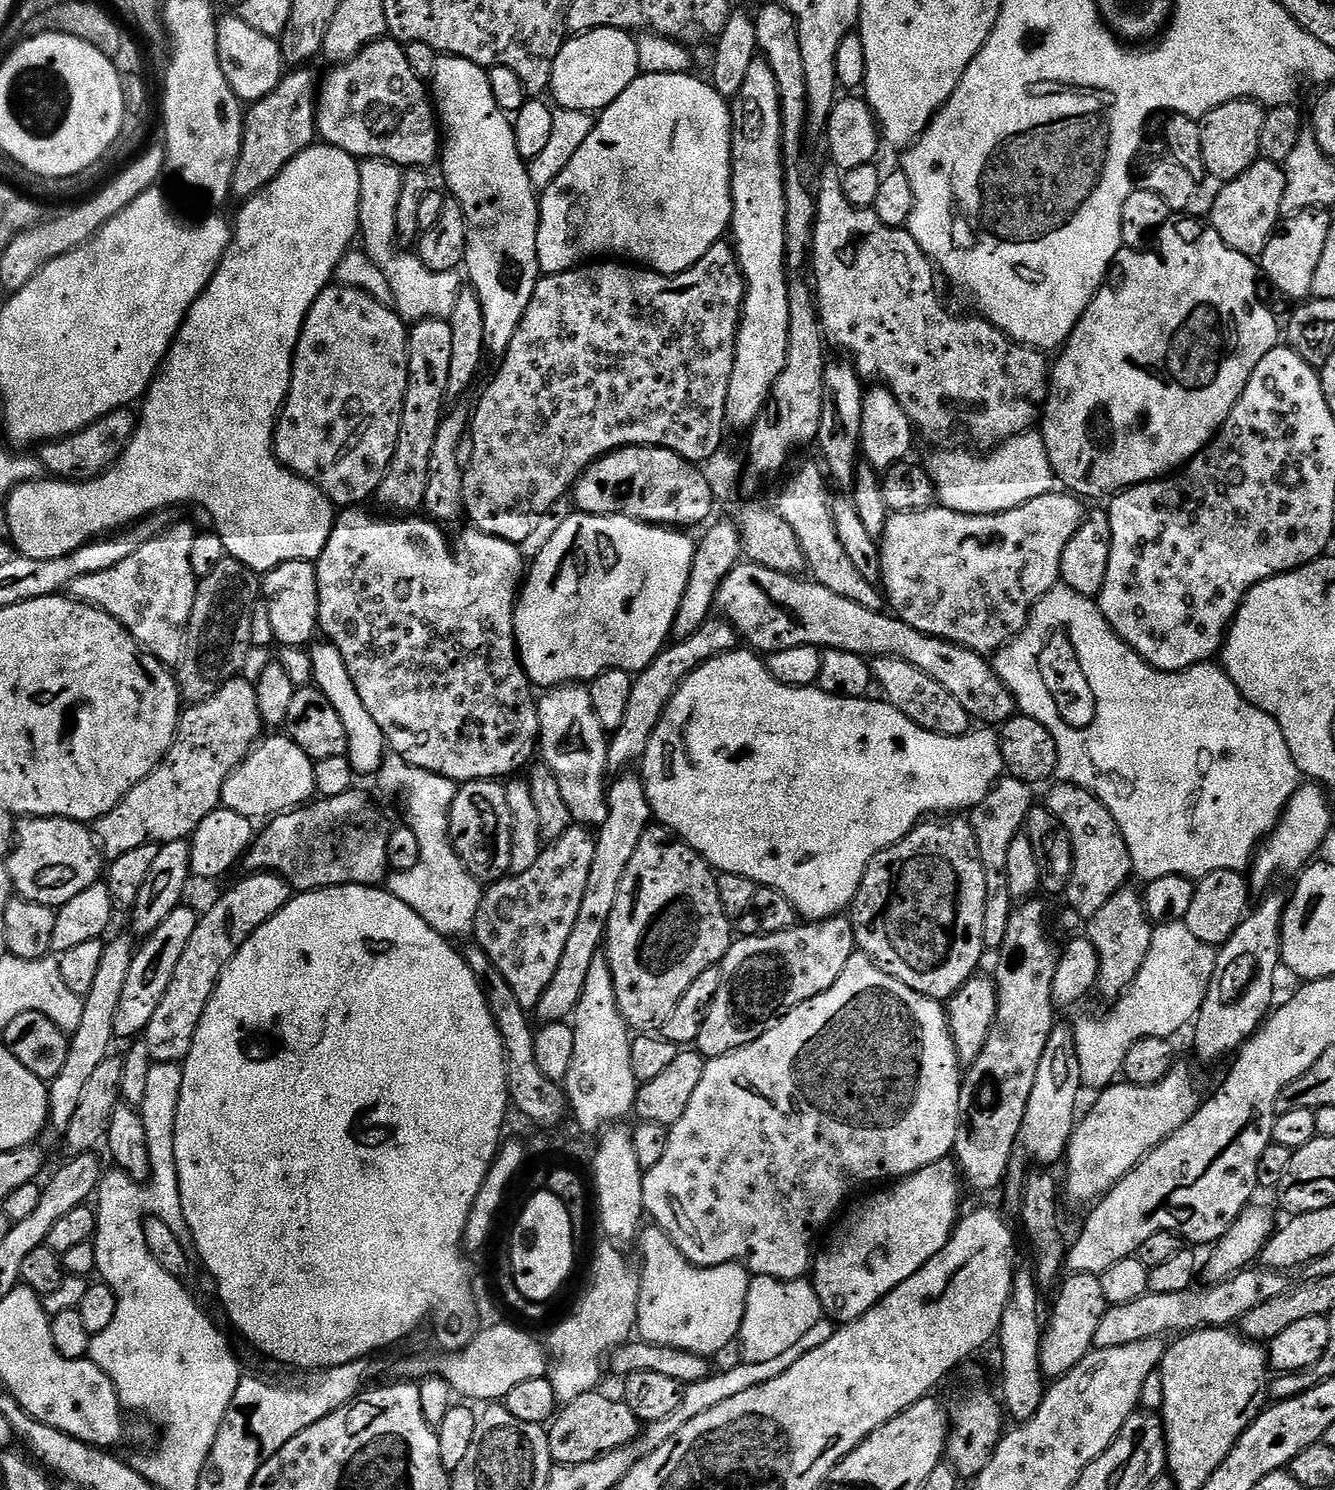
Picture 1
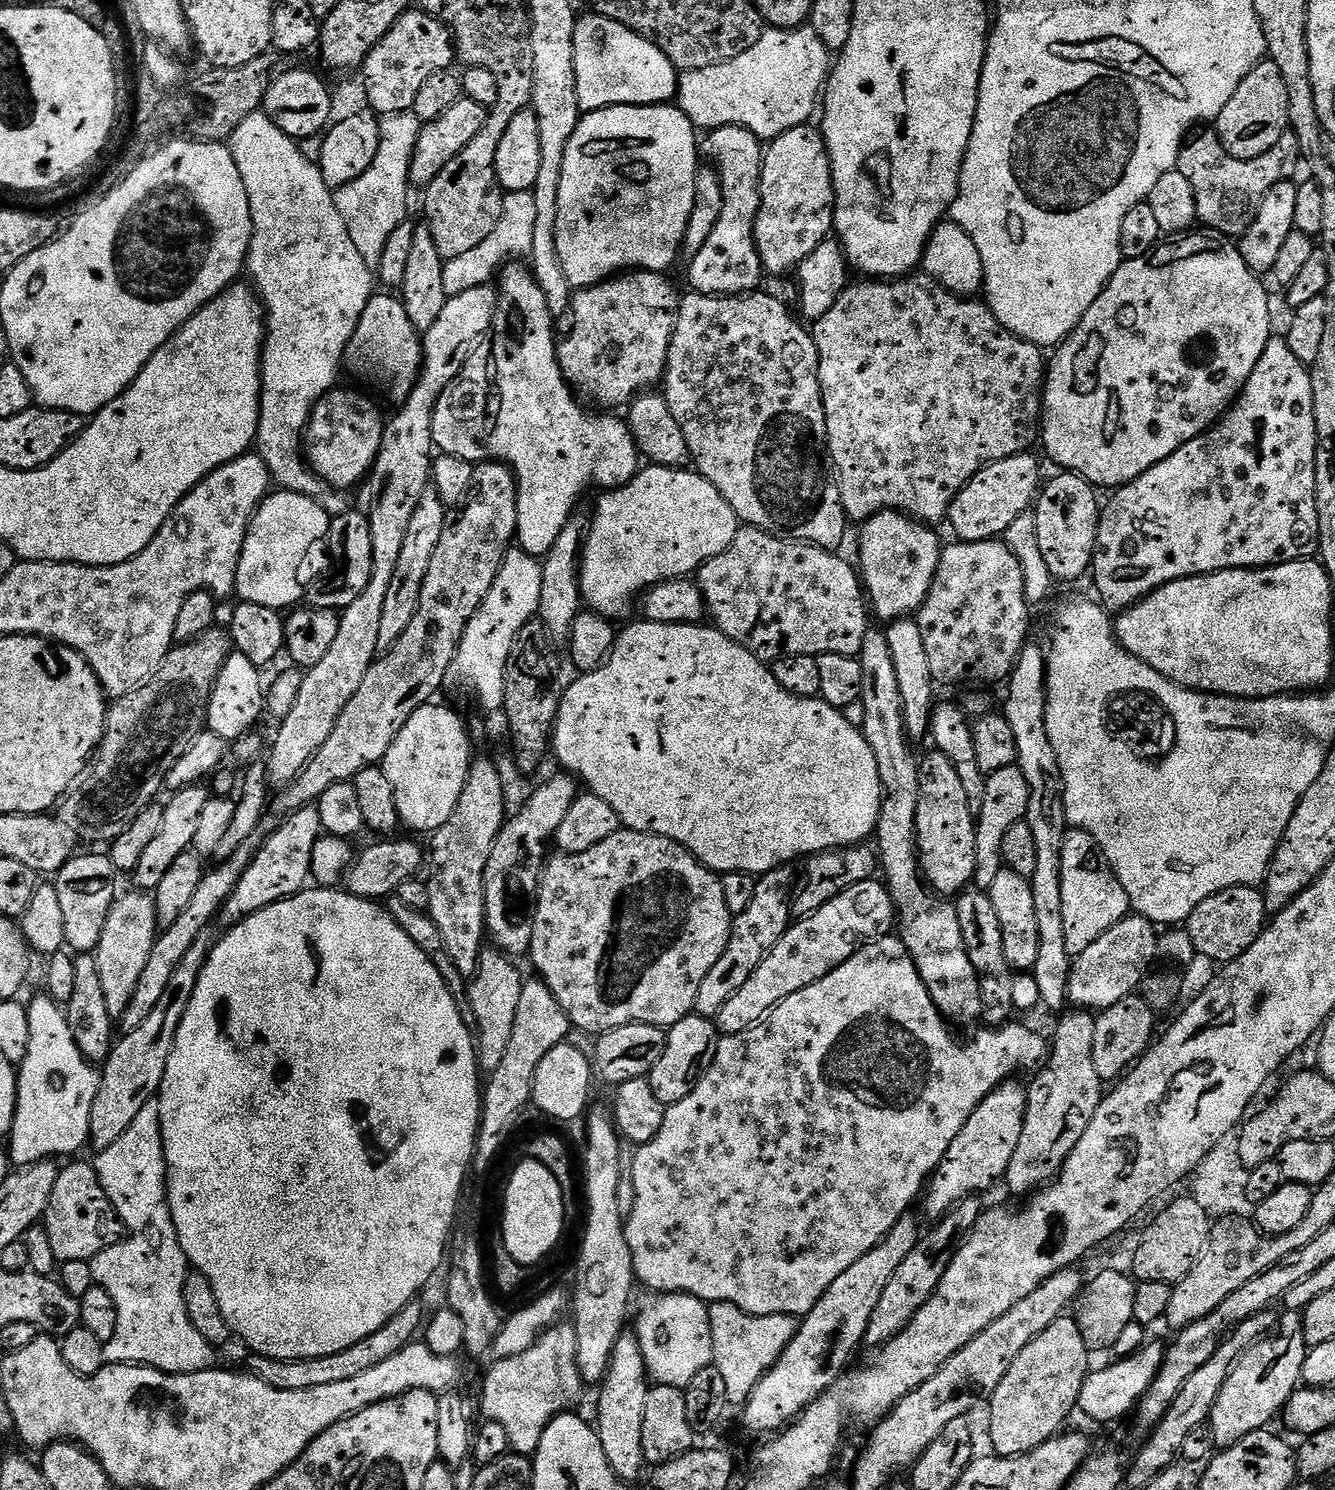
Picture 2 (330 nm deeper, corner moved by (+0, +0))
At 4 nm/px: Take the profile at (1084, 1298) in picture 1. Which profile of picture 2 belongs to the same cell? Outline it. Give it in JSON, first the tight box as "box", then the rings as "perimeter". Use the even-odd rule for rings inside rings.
{"box":[988,1315,1090,1456],"perimeter":[[[1071,1315],[1058,1317],[1042,1334],[1022,1349],[1010,1362],[1006,1378],[992,1391],[992,1429],[988,1440],[998,1456],[1021,1456],[1042,1446],[1053,1436],[1061,1435],[1072,1408],[1077,1407],[1079,1394],[1090,1371],[1090,1353],[1082,1338],[1082,1330]]]}

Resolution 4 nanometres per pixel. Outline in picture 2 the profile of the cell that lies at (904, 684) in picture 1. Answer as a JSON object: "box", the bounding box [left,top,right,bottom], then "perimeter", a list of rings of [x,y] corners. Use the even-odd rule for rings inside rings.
{"box":[698,526,870,662],"perimeter":[[[751,526],[737,527],[736,537],[732,545],[722,554],[718,554],[706,563],[701,564],[698,569],[698,583],[700,591],[704,593],[704,607],[710,620],[712,616],[711,623],[734,642],[738,642],[746,650],[753,652],[759,660],[765,662],[771,662],[790,654],[806,654],[807,656],[818,657],[827,652],[859,657],[862,642],[866,642],[866,634],[870,627],[870,608],[866,603],[866,593],[857,569],[853,565],[851,568],[842,557],[836,555],[840,554],[827,548],[819,548],[817,544],[805,544],[803,540],[786,540],[782,536],[773,536],[770,532],[764,532],[760,528]]]}

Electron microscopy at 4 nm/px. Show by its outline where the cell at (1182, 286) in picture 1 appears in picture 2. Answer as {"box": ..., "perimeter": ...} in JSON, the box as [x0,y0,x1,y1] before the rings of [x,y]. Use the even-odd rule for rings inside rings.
{"box":[1042,234,1273,489],"perimeter":[[[1212,234],[1192,235],[1181,235],[1177,244],[1161,243],[1142,258],[1124,260],[1102,290],[1102,294],[1098,294],[1094,306],[1086,310],[1082,322],[1055,349],[1056,357],[1053,360],[1051,357],[1047,365],[1042,393],[1042,444],[1044,440],[1044,448],[1048,451],[1049,458],[1057,464],[1057,469],[1076,472],[1097,489],[1123,488],[1125,484],[1146,474],[1146,470],[1150,470],[1158,462],[1170,458],[1170,454],[1186,446],[1186,442],[1198,438],[1213,427],[1244,391],[1250,374],[1254,374],[1254,366],[1258,366],[1262,358],[1262,350],[1266,350],[1269,340],[1273,339],[1272,308],[1268,305],[1268,292],[1260,281],[1263,279],[1241,260],[1239,247],[1228,238],[1217,238]]]}

